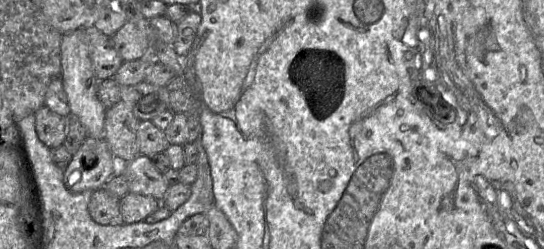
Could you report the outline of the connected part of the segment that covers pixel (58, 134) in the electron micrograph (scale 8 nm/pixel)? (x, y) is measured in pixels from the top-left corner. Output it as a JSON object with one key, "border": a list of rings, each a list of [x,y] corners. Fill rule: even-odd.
{"border":[[[43,105],[35,112],[35,127],[40,141],[50,149],[56,149],[64,144],[68,118],[52,112]]]}

